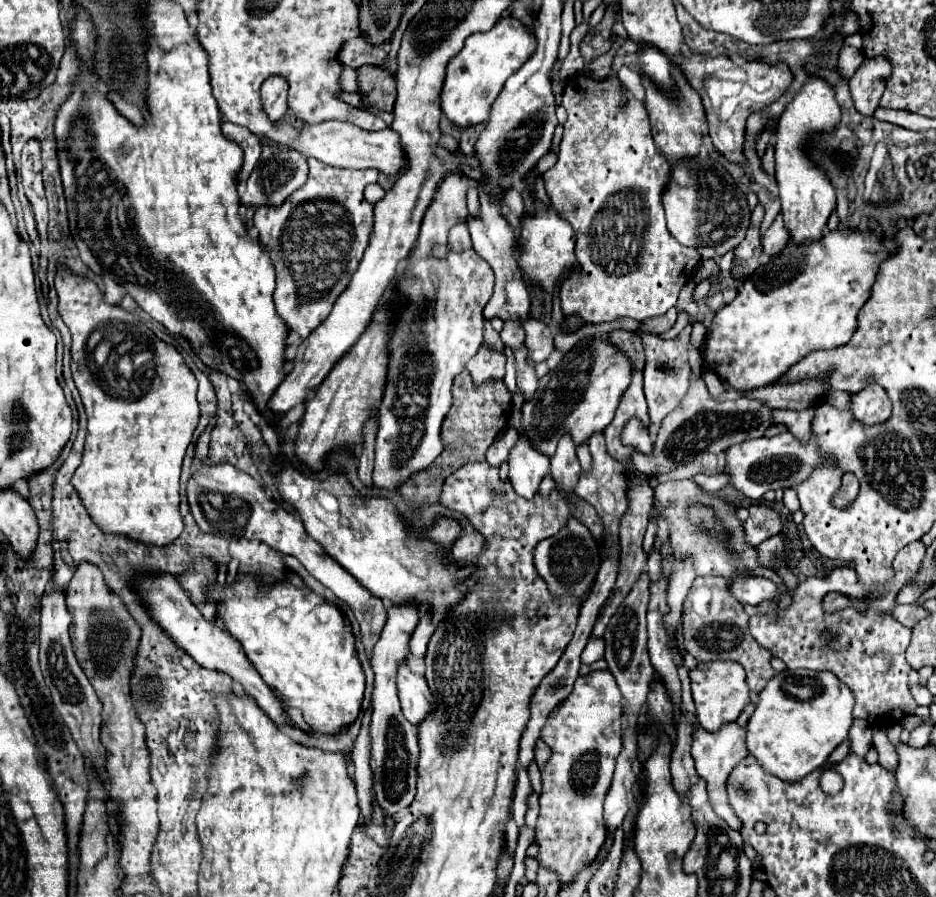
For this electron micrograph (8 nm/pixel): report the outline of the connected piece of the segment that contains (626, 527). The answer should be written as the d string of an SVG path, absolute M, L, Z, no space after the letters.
M634 475L628 477L628 509L620 521L620 545L622 545L622 553L620 553L620 569L618 569L618 581L616 581L616 587L612 589L608 601L604 603L604 607L600 609L600 615L598 615L598 621L594 625L594 631L592 631L592 637L602 637L604 635L604 629L610 621L610 617L616 613L618 605L626 599L626 595L630 593L634 581L644 573L644 567L646 567L646 561L648 561L648 555L642 551L642 539L644 539L644 533L646 533L646 525L648 525L648 517L652 513L652 487L648 483L648 477L642 477L642 475Z

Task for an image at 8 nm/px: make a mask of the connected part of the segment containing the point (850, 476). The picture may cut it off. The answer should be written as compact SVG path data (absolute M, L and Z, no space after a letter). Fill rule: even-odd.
M844 473L842 475L842 487L840 487L840 501L836 501L838 507L846 505L852 495L858 493L858 479L854 473Z

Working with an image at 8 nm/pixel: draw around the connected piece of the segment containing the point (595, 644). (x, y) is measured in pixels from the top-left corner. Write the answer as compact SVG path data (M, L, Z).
M590 639L586 649L582 651L582 663L590 665L602 657L604 657L604 641L602 639Z

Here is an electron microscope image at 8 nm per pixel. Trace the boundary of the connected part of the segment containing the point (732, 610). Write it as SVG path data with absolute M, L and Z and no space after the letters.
M696 577L690 593L682 605L682 647L696 661L716 661L732 659L738 661L748 675L748 687L752 693L758 693L768 677L776 671L770 665L772 655L758 645L758 641L748 631L748 615L744 607L726 591L728 581L724 577Z

